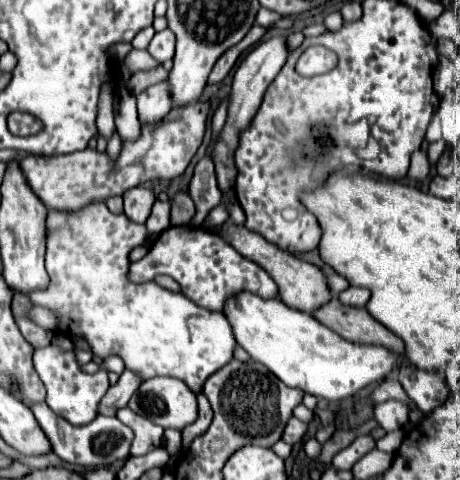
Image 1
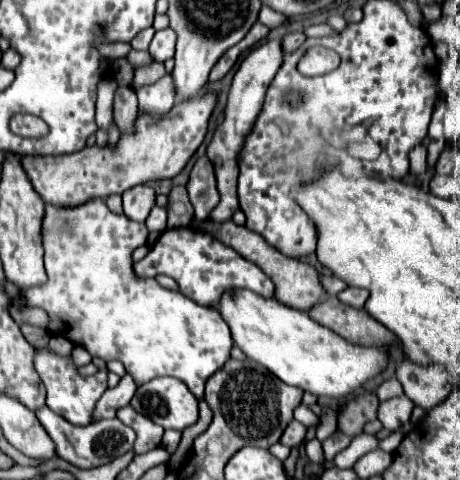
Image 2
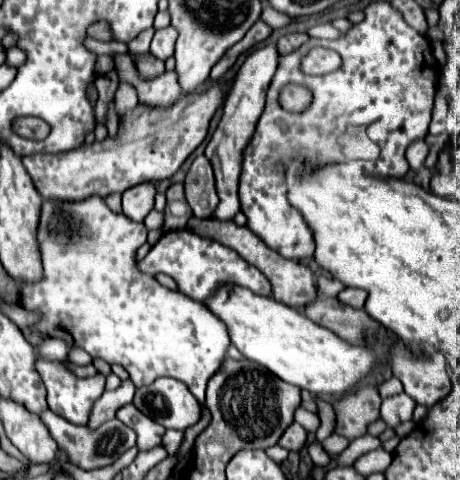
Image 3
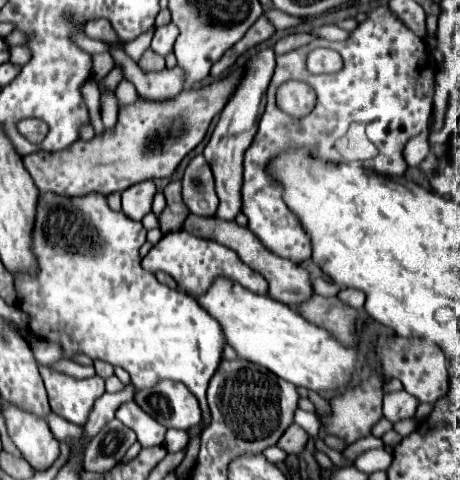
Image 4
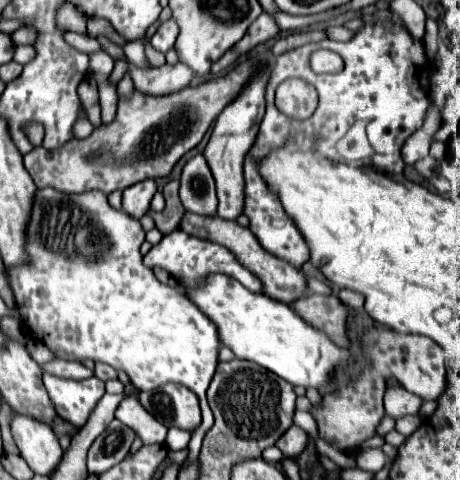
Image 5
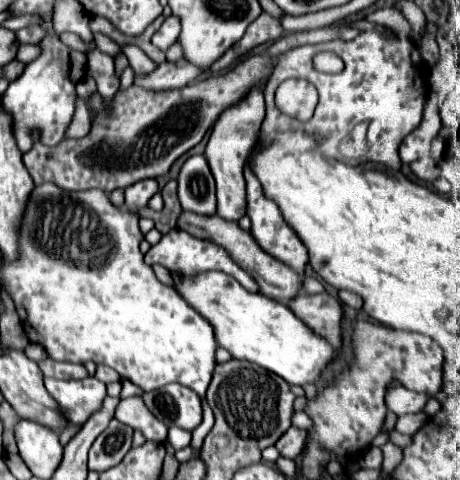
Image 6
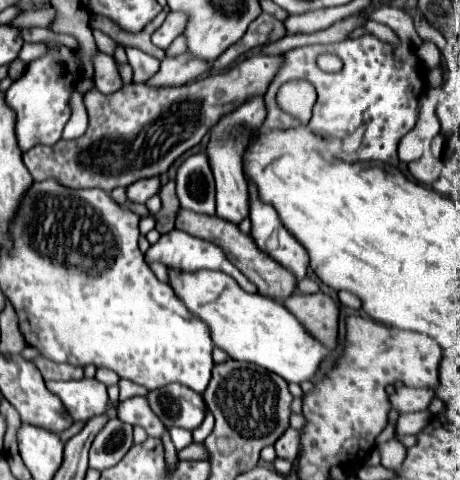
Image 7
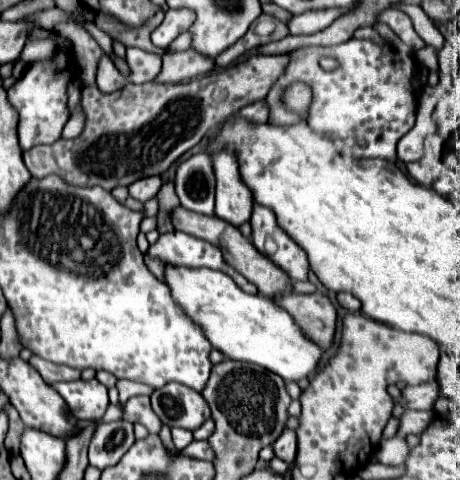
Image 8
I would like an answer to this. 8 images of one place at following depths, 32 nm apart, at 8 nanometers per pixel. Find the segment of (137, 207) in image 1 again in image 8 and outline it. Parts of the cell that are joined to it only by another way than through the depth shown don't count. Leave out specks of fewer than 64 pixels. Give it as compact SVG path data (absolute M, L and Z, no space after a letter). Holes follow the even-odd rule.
M148 176L144 180L136 180L134 184L130 184L128 190L130 190L132 198L136 198L140 202L146 202L146 200L150 200L150 198L154 198L158 194L160 186L162 186L160 176Z

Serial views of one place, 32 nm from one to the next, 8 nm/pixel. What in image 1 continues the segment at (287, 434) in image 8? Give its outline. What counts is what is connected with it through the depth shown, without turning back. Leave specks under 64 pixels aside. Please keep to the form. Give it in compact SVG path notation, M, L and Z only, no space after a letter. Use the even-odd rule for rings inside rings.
M292 416L292 420L286 424L286 430L284 430L284 434L282 434L282 440L288 442L290 446L294 446L296 442L300 442L300 440L304 438L306 428L308 428L308 426L306 426L304 422L300 422L298 418Z

